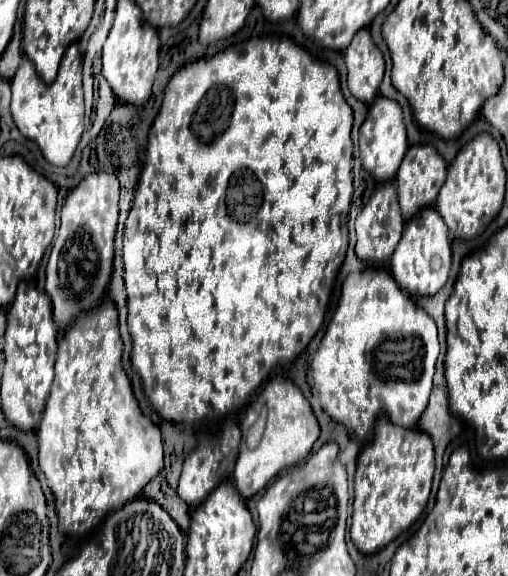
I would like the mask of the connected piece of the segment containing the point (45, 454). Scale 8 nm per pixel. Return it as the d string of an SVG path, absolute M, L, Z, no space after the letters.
M111 301L101 303L91 315L85 315L59 339L55 361L55 379L51 395L39 423L39 467L55 495L59 531L65 535L85 535L93 531L109 513L139 497L143 487L163 469L161 431L147 419L133 395L131 383L121 369L123 341L117 325L117 309Z

